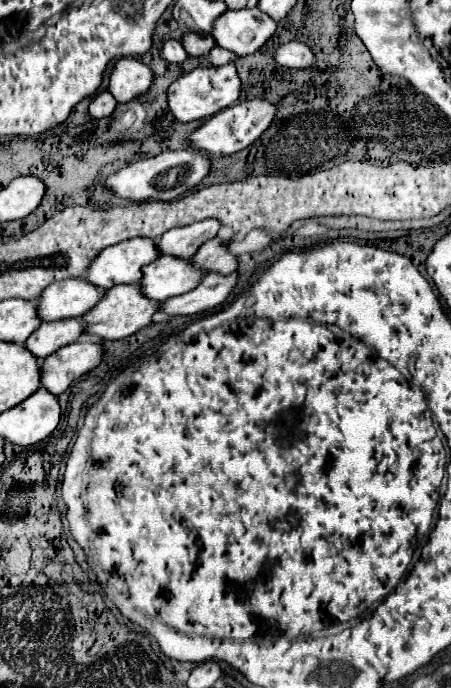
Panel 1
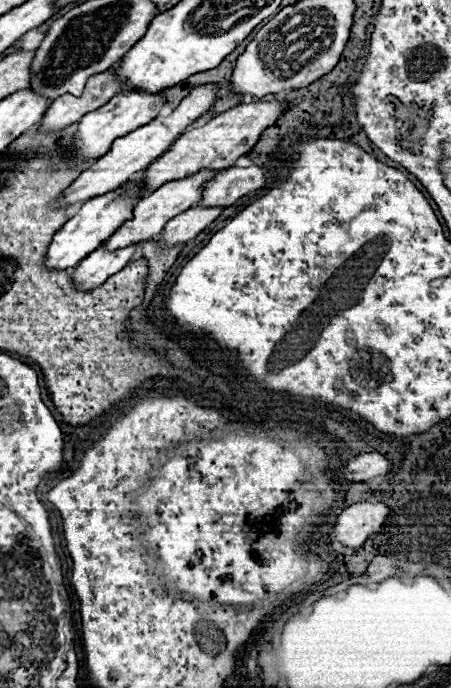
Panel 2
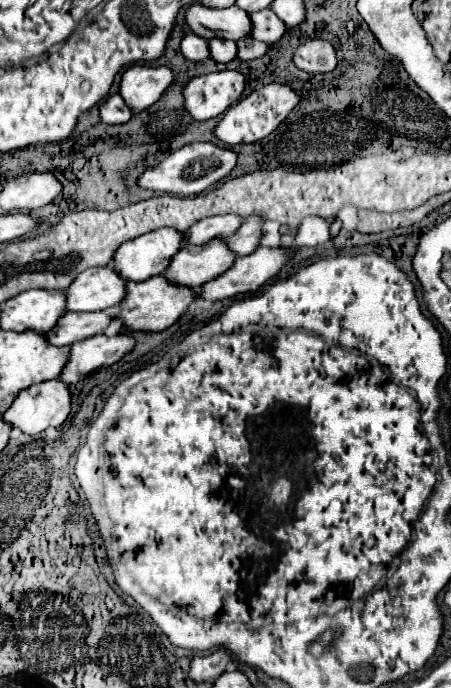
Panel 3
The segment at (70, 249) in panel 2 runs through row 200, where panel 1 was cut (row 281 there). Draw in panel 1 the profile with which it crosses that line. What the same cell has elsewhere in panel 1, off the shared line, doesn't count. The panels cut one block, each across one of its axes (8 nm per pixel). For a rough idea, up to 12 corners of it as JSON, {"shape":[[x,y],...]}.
{"shape":[[146,238],[108,246],[88,264],[96,288],[138,284],[158,258]]}

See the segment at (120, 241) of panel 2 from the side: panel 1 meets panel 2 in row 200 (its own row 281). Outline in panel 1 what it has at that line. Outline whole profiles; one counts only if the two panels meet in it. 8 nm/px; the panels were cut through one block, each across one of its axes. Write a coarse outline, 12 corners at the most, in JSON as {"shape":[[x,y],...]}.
{"shape":[[160,256],[142,268],[140,292],[164,302],[206,276],[190,260]]}

